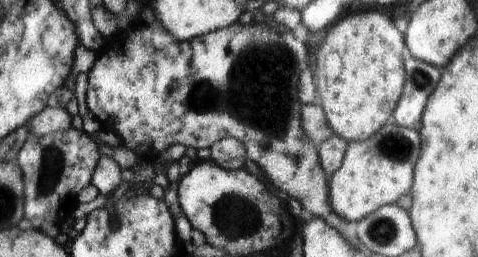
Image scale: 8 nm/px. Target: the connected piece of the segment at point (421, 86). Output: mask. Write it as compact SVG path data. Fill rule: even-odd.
M413 56L405 58L405 88L392 114L392 121L405 128L418 128L425 102L439 82L440 69Z

